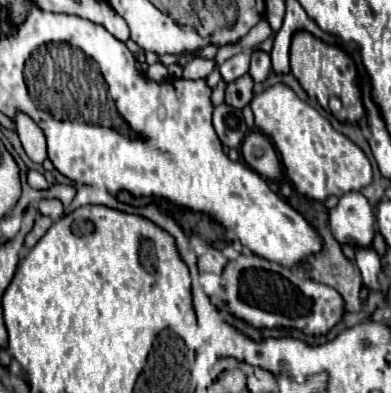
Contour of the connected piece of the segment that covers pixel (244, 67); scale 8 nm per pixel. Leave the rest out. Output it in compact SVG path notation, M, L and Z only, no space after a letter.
M237 53L233 57L229 57L221 67L219 67L219 73L221 73L221 79L225 83L231 83L235 79L239 79L241 75L245 75L249 71L249 53Z

